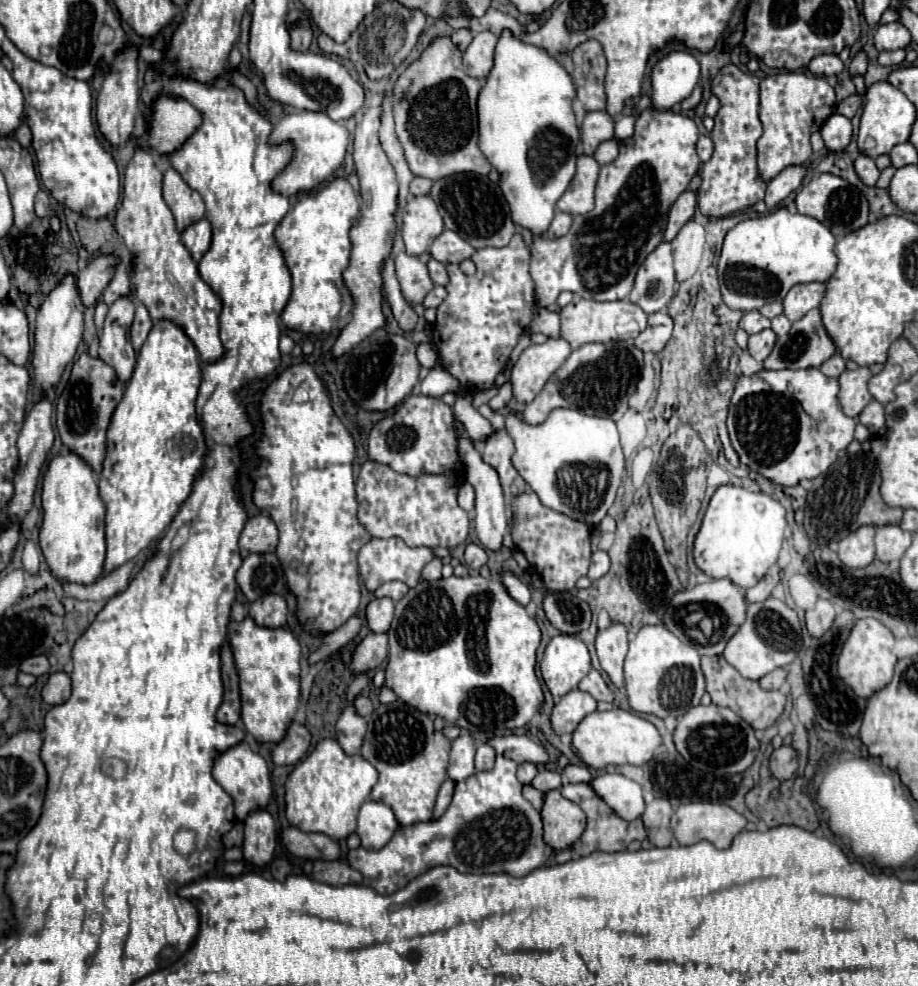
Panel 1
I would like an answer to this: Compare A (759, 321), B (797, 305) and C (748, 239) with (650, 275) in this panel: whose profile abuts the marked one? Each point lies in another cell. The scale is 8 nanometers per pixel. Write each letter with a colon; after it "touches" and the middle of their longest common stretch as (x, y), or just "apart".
A: apart
B: apart
C: apart

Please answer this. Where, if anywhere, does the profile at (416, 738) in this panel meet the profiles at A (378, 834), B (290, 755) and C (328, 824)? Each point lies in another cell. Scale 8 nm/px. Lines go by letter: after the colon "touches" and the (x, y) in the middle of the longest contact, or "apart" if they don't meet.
A: touches (387, 806)
B: apart
C: touches (374, 768)

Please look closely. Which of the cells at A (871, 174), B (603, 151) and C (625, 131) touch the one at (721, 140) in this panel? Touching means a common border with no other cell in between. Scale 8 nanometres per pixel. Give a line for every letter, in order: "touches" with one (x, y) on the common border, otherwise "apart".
A: apart
B: apart
C: apart

